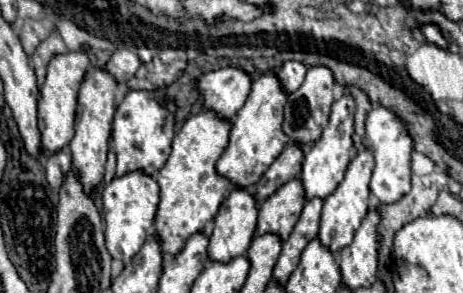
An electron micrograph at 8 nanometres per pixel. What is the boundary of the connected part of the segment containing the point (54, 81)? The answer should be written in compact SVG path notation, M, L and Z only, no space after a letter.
M65 53L55 55L47 69L47 79L41 89L41 101L39 101L39 131L41 131L41 149L45 155L53 155L61 151L69 141L73 139L73 121L75 121L75 109L77 109L77 93L79 85L91 67L91 61L85 53Z

